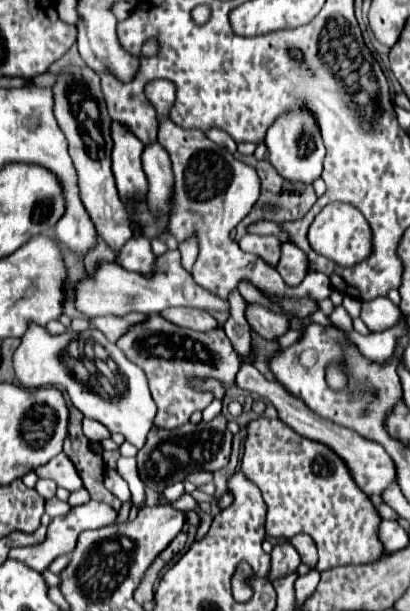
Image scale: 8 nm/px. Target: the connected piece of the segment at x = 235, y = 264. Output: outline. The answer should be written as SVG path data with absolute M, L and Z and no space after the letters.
M152 80L152 84L146 84L144 94L148 96L148 100L152 100L156 116L160 116L158 142L170 154L174 170L169 230L178 243L192 234L200 240L200 254L192 268L196 284L208 288L208 292L216 292L216 296L220 296L222 300L226 300L230 292L236 290L244 280L248 280L262 292L276 292L276 296L308 296L316 302L328 298L332 292L328 276L320 272L310 272L296 288L292 288L284 284L284 280L280 280L280 274L262 258L246 254L238 248L238 244L230 238L230 232L252 210L254 202L260 196L260 180L256 170L236 160L228 150L220 148L218 144L212 144L212 140L208 140L204 132L184 130L168 120L168 112L176 98L176 86L172 86L170 80Z

